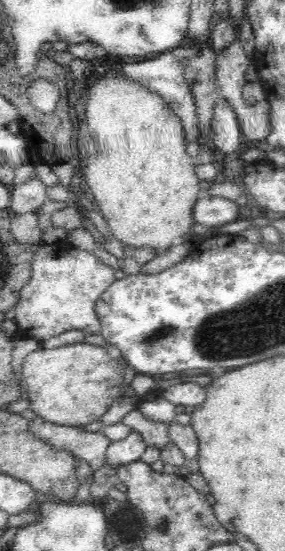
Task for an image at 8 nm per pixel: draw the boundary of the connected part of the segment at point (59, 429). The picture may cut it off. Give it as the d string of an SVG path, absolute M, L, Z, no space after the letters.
M42 417L29 421L29 430L35 437L59 451L69 451L75 458L84 459L93 471L105 465L107 449L111 440L103 430L79 431L77 426L49 423Z

